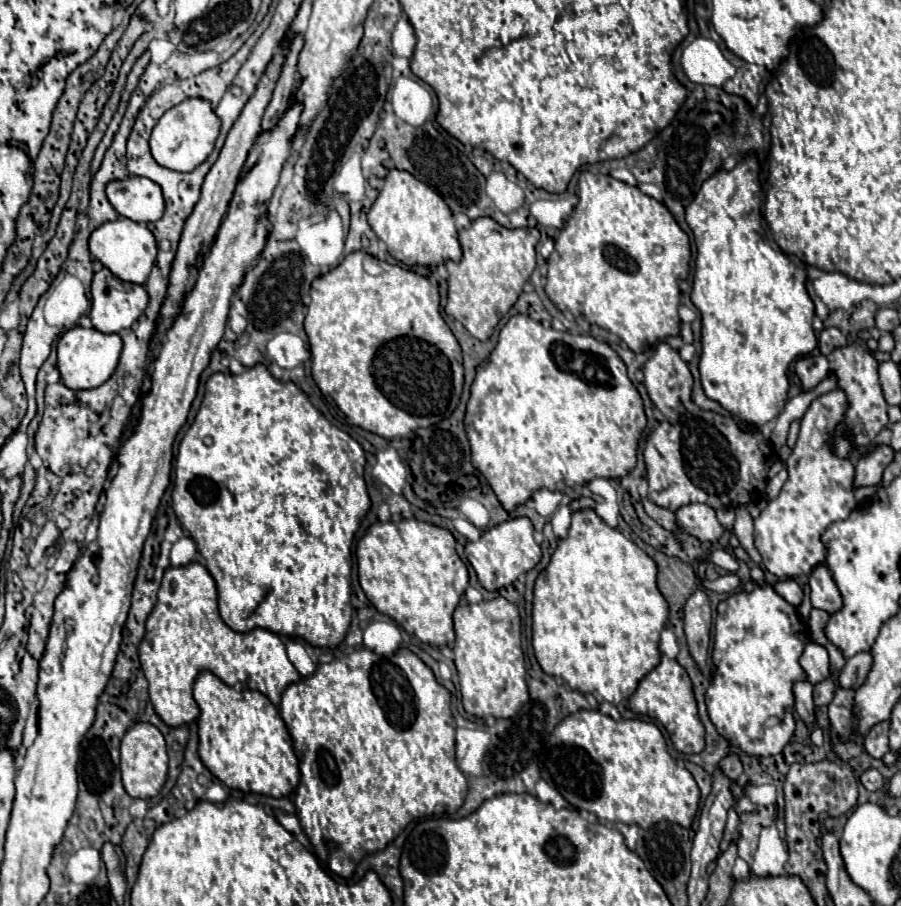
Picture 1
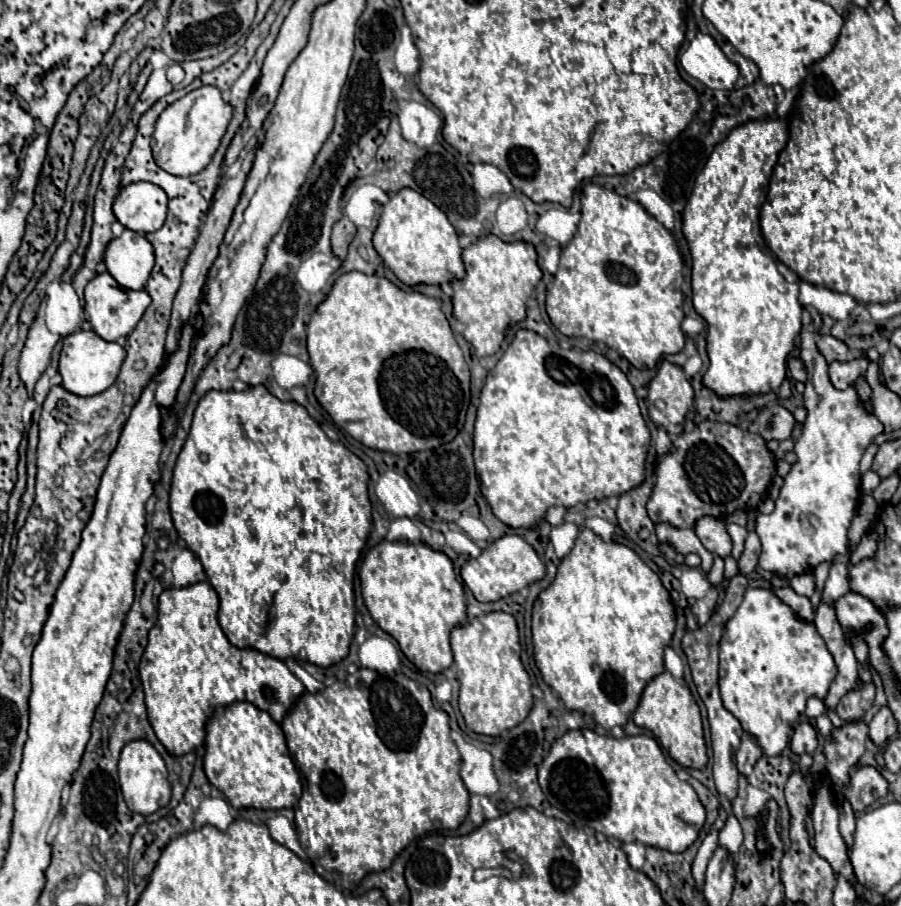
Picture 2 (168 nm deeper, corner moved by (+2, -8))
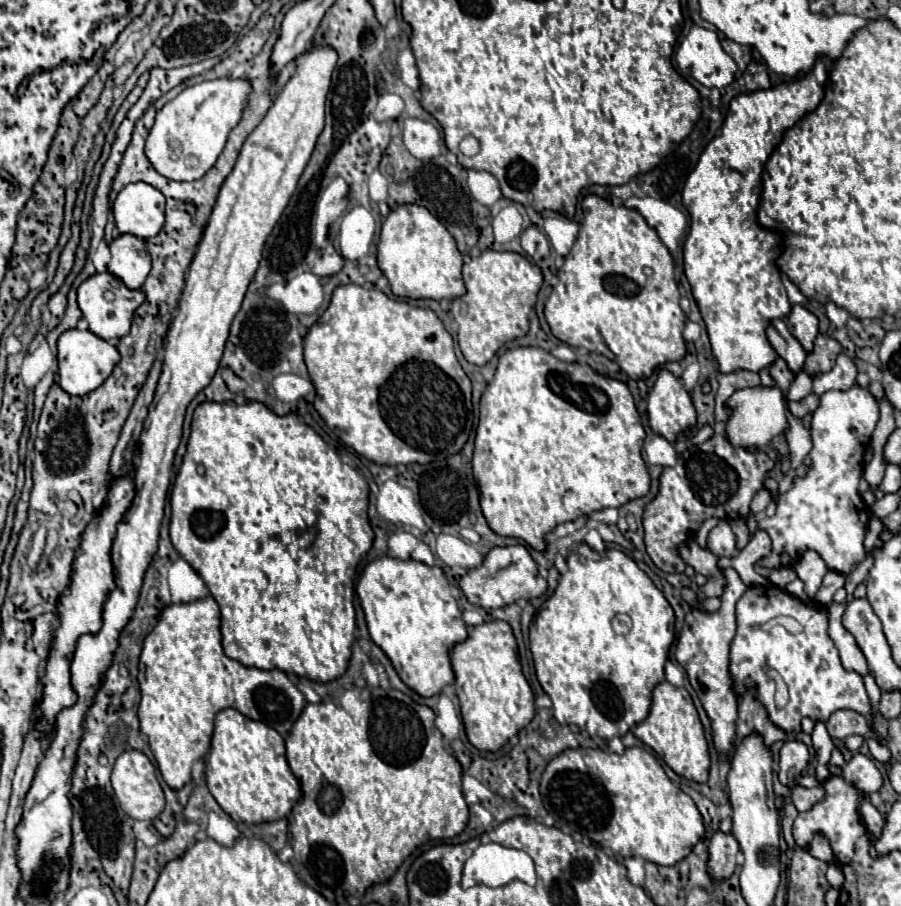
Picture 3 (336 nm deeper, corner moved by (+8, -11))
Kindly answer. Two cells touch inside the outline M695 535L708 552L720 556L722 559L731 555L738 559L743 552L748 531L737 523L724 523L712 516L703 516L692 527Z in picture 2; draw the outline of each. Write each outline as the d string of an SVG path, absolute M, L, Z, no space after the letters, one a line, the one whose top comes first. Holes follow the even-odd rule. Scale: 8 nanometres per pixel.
M703 516L697 520L692 530L708 552L718 555L722 559L731 555L731 537L727 535L724 521L712 516Z
M725 523L725 528L727 529L727 535L731 537L732 551L731 556L738 559L741 557L743 552L745 539L748 536L748 531L743 525L740 526L737 523Z

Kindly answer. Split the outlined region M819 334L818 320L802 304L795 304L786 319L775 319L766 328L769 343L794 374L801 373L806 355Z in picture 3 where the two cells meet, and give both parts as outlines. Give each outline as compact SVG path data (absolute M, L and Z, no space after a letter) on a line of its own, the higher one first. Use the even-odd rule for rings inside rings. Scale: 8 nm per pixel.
M795 304L784 321L791 335L801 343L805 351L810 352L819 334L817 317L802 304Z
M782 319L771 321L766 328L766 335L775 353L777 353L778 357L783 358L783 360L787 362L789 369L791 369L794 374L801 373L808 352L805 351L801 343L791 335L791 331L787 328L786 322Z

